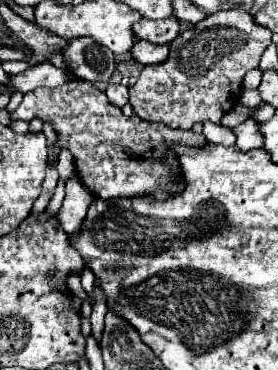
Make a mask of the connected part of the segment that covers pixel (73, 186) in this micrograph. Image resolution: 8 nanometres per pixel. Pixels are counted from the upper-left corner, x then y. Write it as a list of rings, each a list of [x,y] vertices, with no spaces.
[[[73,176],[67,186],[65,186],[67,194],[65,194],[65,200],[63,200],[63,206],[57,214],[57,218],[61,220],[61,226],[65,228],[65,234],[75,240],[79,234],[81,234],[81,226],[83,226],[83,220],[87,216],[87,210],[89,206],[93,204],[95,196],[89,194],[85,190],[85,186],[77,180],[77,176]]]

